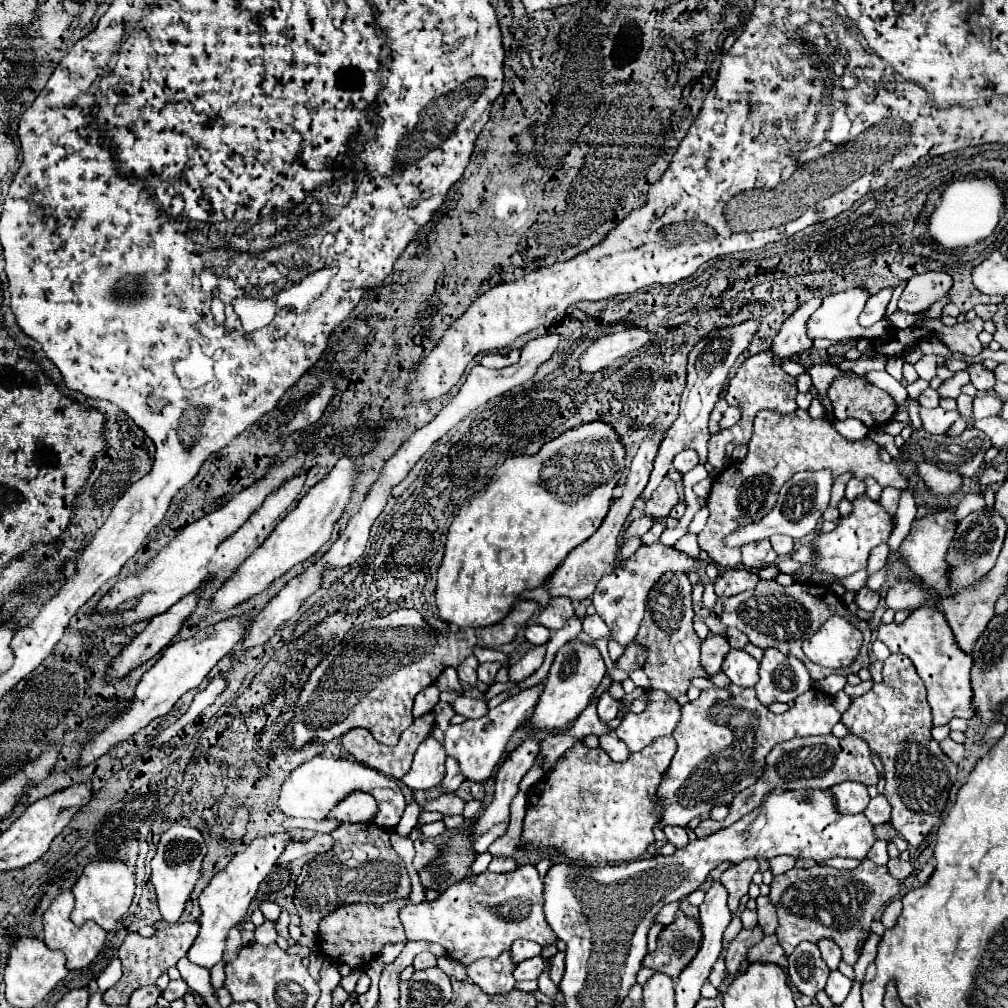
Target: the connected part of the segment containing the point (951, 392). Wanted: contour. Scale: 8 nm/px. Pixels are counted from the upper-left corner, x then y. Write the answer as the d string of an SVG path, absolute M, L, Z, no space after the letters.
M957 372L951 380L945 380L945 382L937 388L937 392L939 392L941 398L957 398L957 396L961 394L961 386L967 384L967 382L969 382L967 372Z

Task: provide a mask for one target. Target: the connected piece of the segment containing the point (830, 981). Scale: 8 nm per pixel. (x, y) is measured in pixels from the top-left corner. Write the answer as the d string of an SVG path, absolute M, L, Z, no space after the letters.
M833 970L827 978L827 984L825 984L825 994L831 998L831 1002L835 1006L839 1006L847 998L849 990L851 990L851 980L845 978L839 970Z

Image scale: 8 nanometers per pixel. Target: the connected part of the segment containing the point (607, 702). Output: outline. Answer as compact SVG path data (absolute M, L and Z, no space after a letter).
M603 692L599 696L599 702L597 702L597 714L601 720L613 720L619 712L619 702L615 698L611 698L609 692Z

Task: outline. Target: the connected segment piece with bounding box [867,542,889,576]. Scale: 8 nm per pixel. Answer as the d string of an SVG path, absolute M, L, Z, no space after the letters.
M883 542L883 544L879 544L875 550L871 550L869 564L867 564L867 574L869 574L869 576L875 574L877 570L881 570L881 568L885 566L885 562L887 562L887 554L889 554L889 550L887 550L887 542Z

